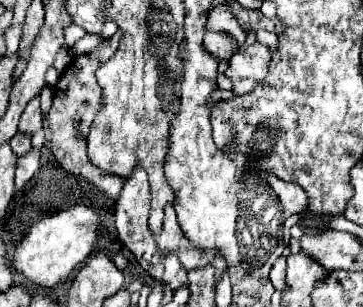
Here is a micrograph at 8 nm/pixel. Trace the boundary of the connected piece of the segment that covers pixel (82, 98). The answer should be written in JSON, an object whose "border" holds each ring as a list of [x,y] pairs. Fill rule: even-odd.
{"border":[[[118,30],[112,38],[104,40],[94,52],[76,56],[72,60],[72,64],[68,64],[68,68],[62,72],[62,76],[60,76],[56,88],[54,88],[54,102],[52,102],[52,108],[46,116],[46,122],[50,126],[50,148],[52,148],[54,158],[62,164],[62,168],[66,172],[80,174],[88,182],[96,184],[106,198],[114,198],[114,200],[118,198],[118,192],[124,186],[124,178],[118,176],[118,174],[110,174],[110,172],[104,172],[104,170],[92,166],[92,162],[88,158],[86,138],[90,134],[90,128],[92,128],[92,122],[94,122],[96,114],[102,110],[102,90],[96,82],[96,70],[102,62],[106,62],[114,56],[122,36],[124,34]]]}

